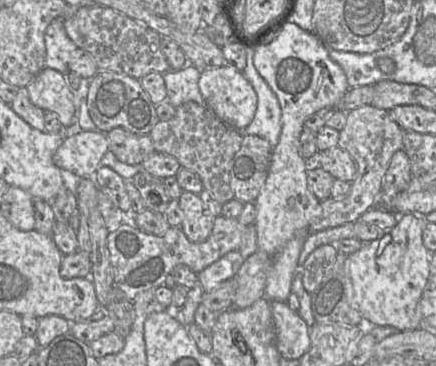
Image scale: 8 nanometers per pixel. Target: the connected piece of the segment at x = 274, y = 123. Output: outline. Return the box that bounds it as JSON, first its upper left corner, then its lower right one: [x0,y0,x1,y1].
[236,49,281,147]

